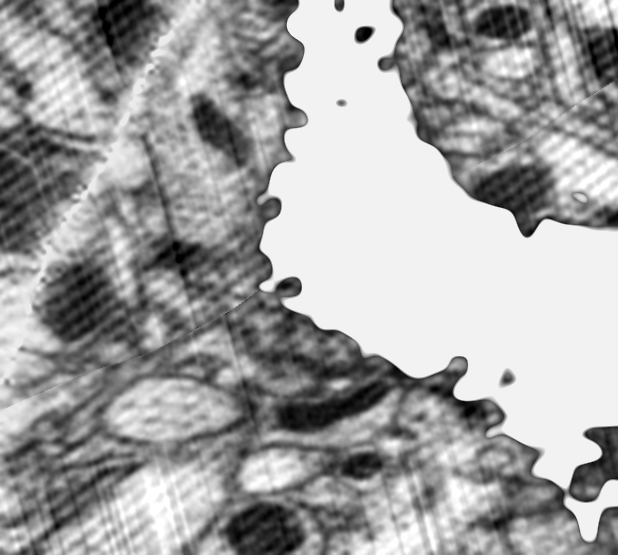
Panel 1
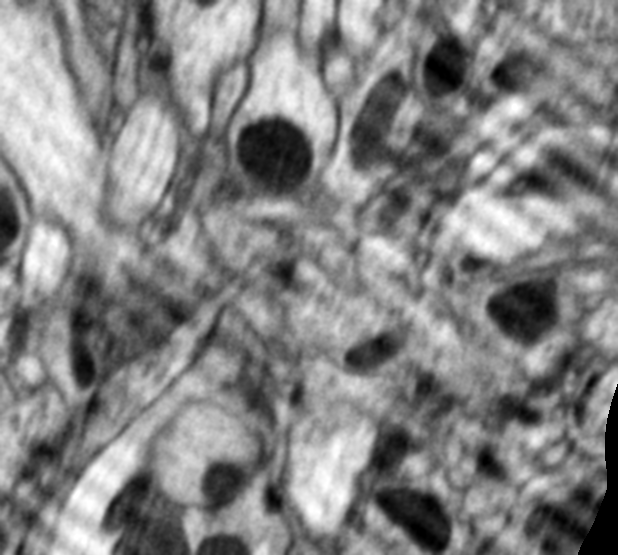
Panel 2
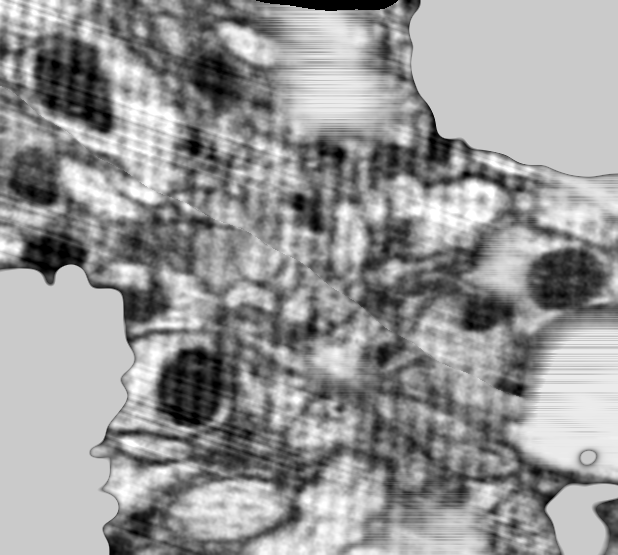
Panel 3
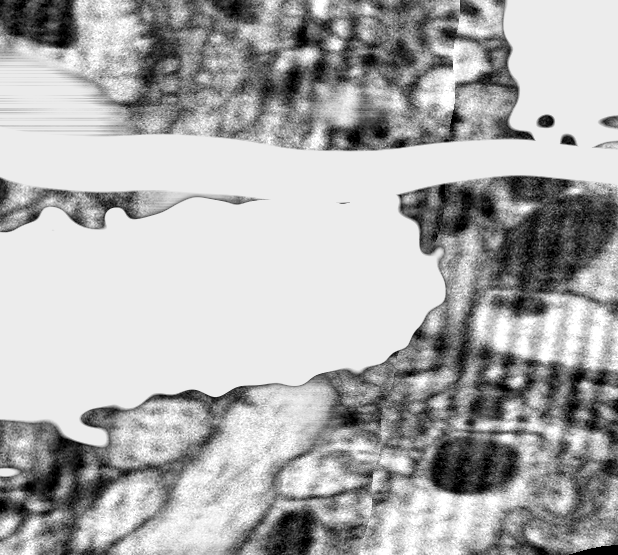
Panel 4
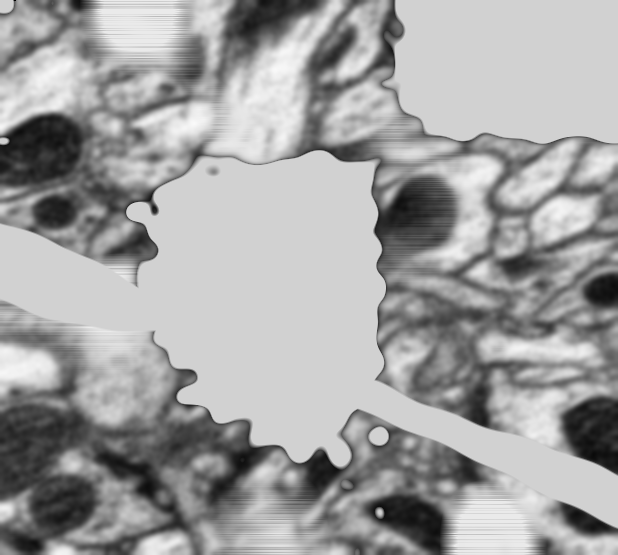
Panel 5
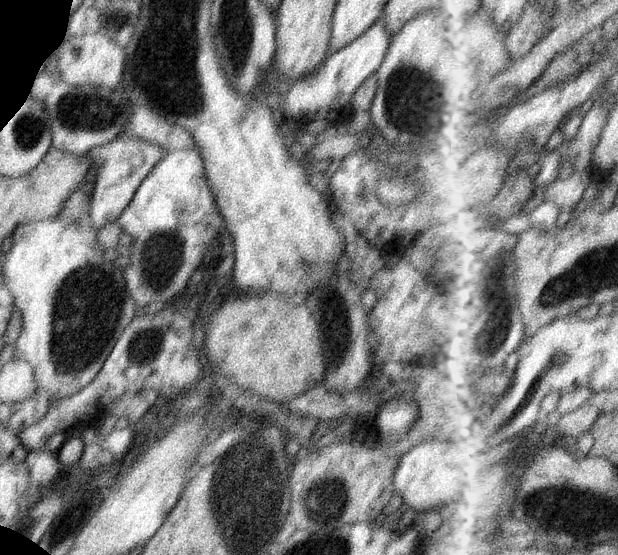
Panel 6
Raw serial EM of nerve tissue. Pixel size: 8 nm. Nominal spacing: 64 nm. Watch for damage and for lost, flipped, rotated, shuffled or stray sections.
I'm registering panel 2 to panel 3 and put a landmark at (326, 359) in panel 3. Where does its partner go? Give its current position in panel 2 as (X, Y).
(257, 291)

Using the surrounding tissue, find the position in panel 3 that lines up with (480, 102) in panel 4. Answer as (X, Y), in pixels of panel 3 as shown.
(506, 240)

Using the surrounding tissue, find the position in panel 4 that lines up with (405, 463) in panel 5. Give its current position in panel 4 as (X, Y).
(217, 54)

